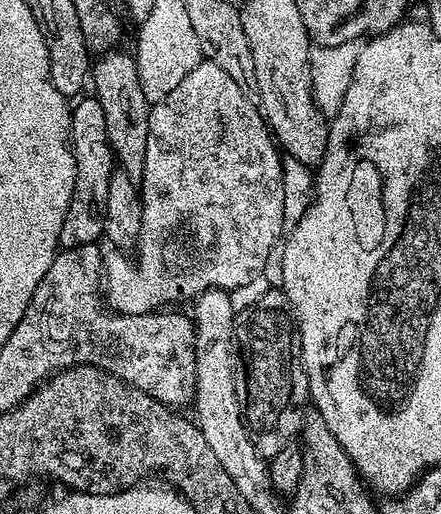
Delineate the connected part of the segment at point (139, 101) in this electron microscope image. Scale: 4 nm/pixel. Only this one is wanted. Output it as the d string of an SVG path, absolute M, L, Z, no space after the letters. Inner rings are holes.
M115 50L112 52L101 53L93 61L92 64L92 95L100 102L101 108L104 110L104 126L108 126L108 142L110 143L110 149L114 151L114 159L120 165L121 171L128 174L128 178L135 182L141 181L142 175L144 174L144 156L148 154L148 118L150 117L150 105L152 101L144 94L144 86L140 86L140 74L138 73L138 61L133 55L130 56L123 50Z

